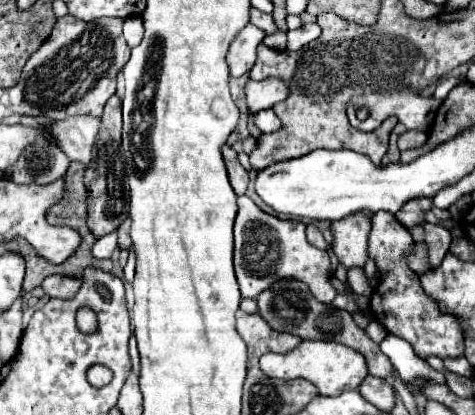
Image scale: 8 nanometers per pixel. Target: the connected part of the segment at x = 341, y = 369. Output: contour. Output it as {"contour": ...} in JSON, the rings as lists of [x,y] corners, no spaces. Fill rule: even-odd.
{"contour":[[[303,340],[295,350],[289,354],[265,354],[259,360],[261,370],[269,378],[305,378],[313,382],[319,388],[321,396],[337,396],[343,390],[357,390],[359,384],[367,376],[367,362],[363,354],[355,352],[349,346],[337,344],[337,342],[325,342],[325,340]]]}

